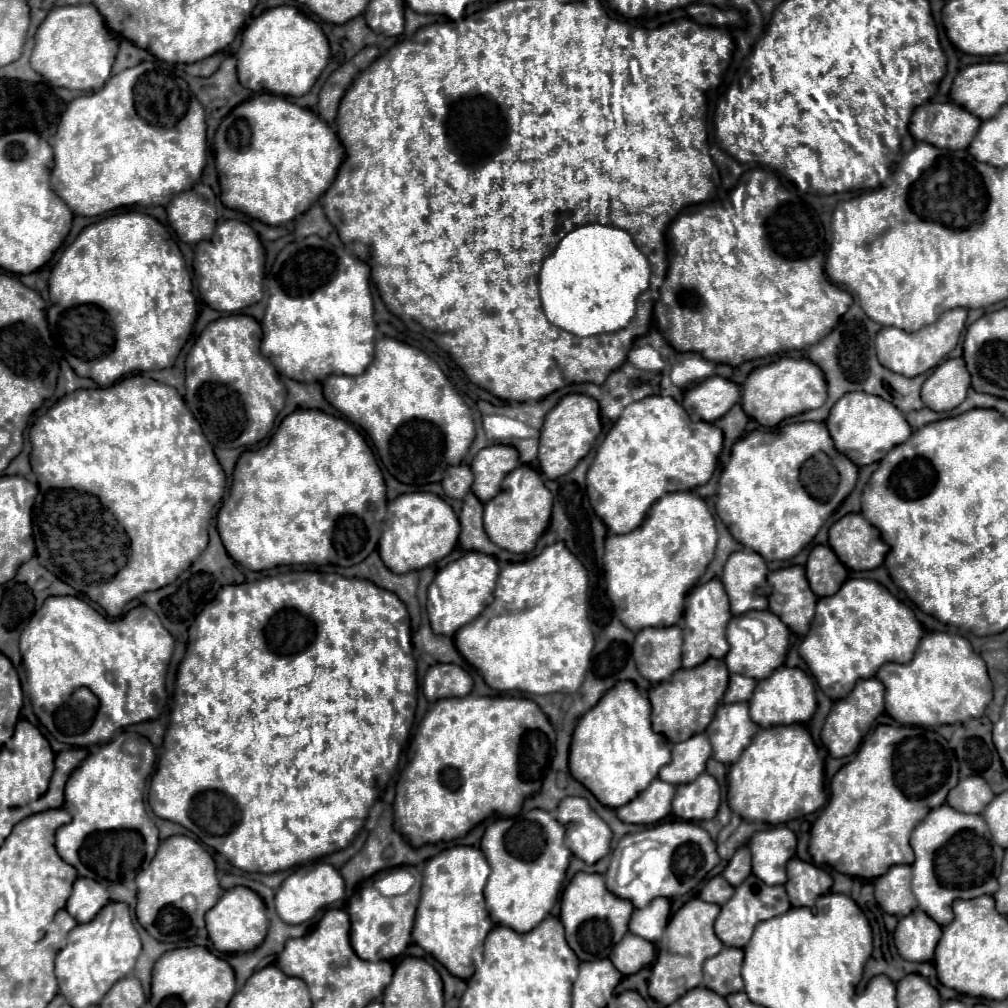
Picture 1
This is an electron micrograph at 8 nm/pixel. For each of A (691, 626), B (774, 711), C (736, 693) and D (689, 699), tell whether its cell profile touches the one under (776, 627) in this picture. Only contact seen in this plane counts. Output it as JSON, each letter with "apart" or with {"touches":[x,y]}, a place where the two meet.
{"A":{"touches":[726,638]},"B":{"touches":[771,674]},"C":{"touches":[745,675]},"D":{"touches":[726,666]}}

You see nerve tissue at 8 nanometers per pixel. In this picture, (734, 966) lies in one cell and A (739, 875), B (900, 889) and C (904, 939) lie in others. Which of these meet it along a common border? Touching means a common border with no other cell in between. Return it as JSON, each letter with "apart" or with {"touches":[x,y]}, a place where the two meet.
{"A":"apart","B":"apart","C":"apart"}

